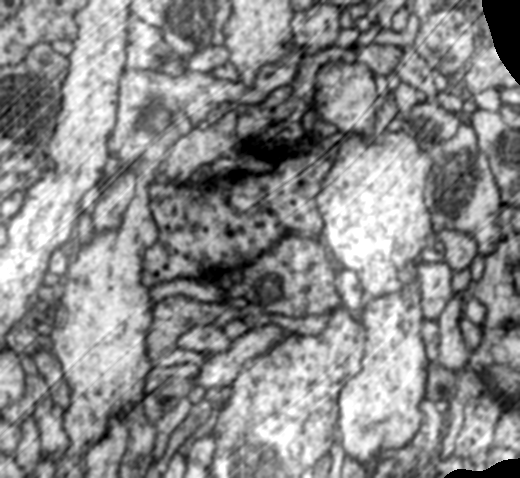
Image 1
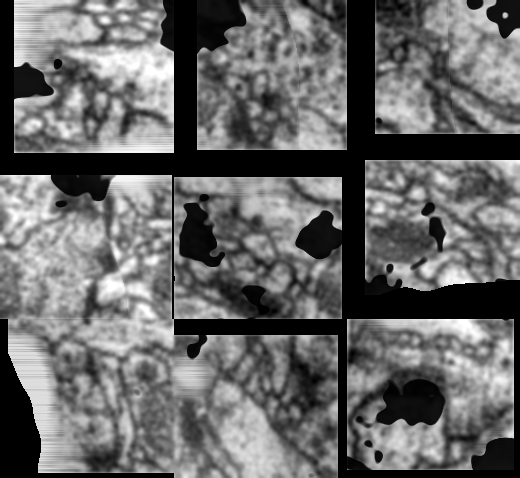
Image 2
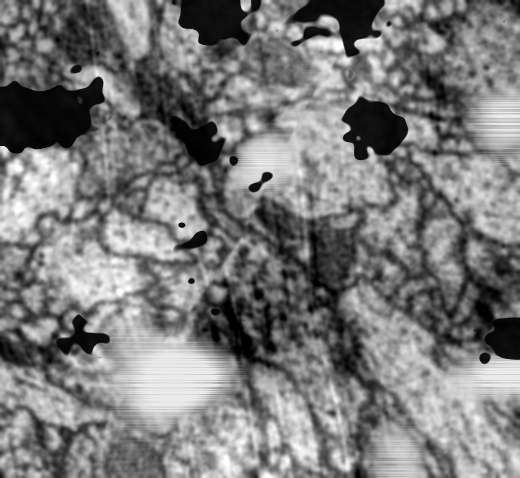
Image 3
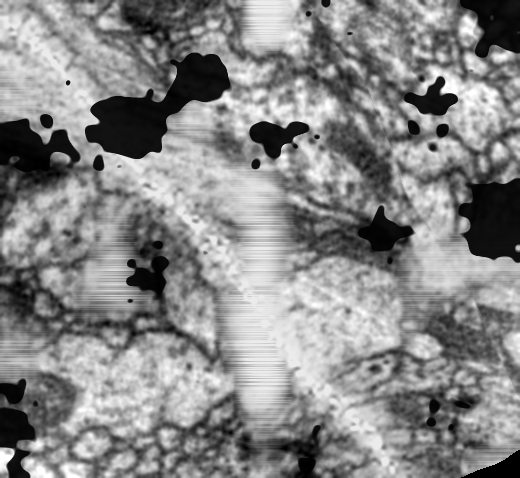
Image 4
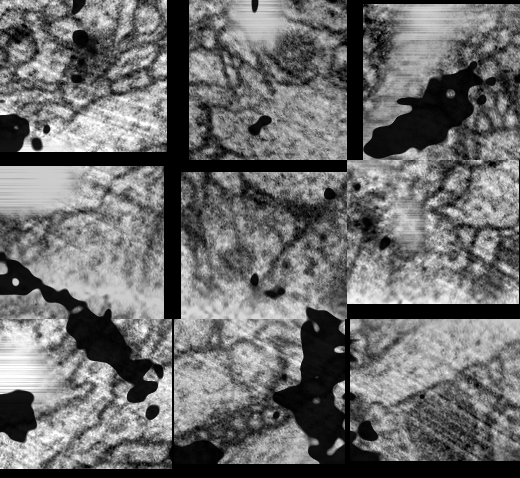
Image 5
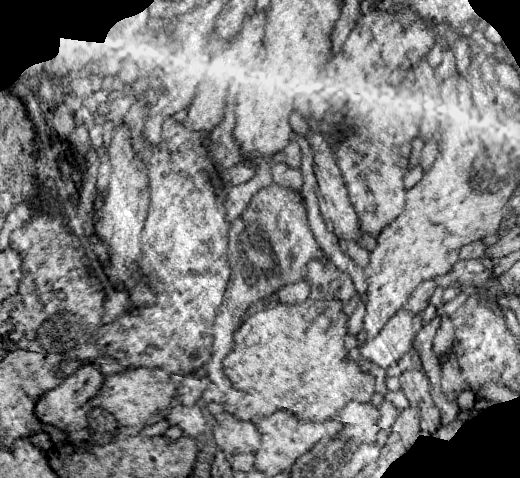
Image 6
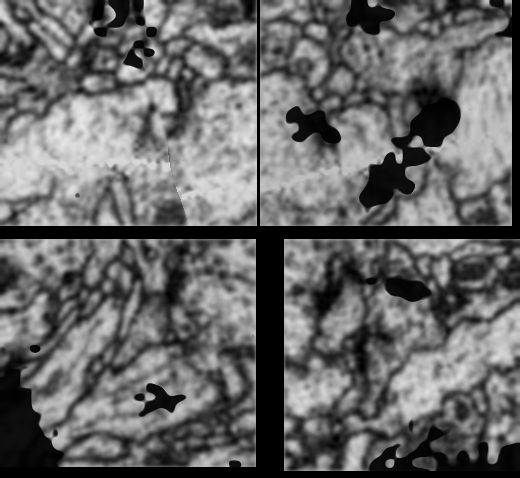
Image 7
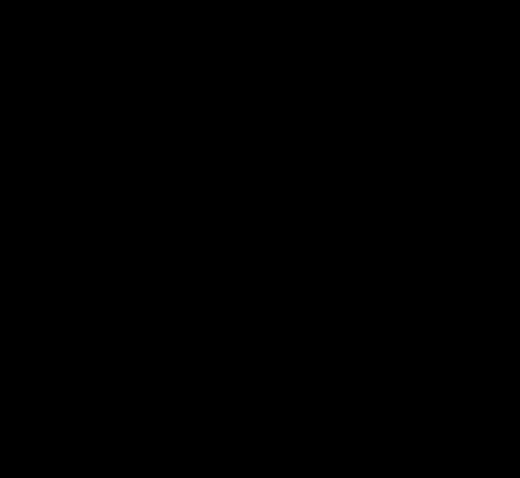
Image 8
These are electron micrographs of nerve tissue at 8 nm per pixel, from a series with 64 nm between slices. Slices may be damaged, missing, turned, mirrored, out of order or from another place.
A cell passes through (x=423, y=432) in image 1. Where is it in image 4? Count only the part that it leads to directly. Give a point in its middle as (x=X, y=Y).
(x=169, y=439)

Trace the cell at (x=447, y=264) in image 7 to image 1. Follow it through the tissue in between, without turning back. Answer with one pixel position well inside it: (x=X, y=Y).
(x=212, y=57)

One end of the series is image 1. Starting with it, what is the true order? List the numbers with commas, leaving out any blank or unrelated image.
1, 5, 7, 6, 2, 3, 4

